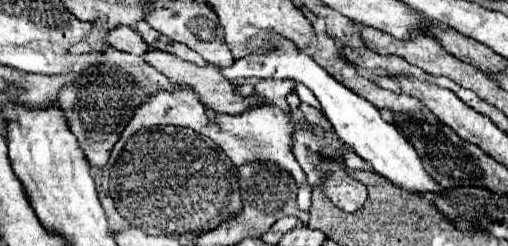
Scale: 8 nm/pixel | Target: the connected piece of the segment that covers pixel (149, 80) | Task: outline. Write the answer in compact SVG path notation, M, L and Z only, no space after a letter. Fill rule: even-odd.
M109 47L105 61L99 67L93 67L87 75L79 77L73 87L67 87L59 93L57 105L65 113L69 131L77 137L91 169L101 169L109 161L119 133L131 119L131 113L141 103L143 95L169 87L169 79L163 73L155 71L143 57L127 55Z

